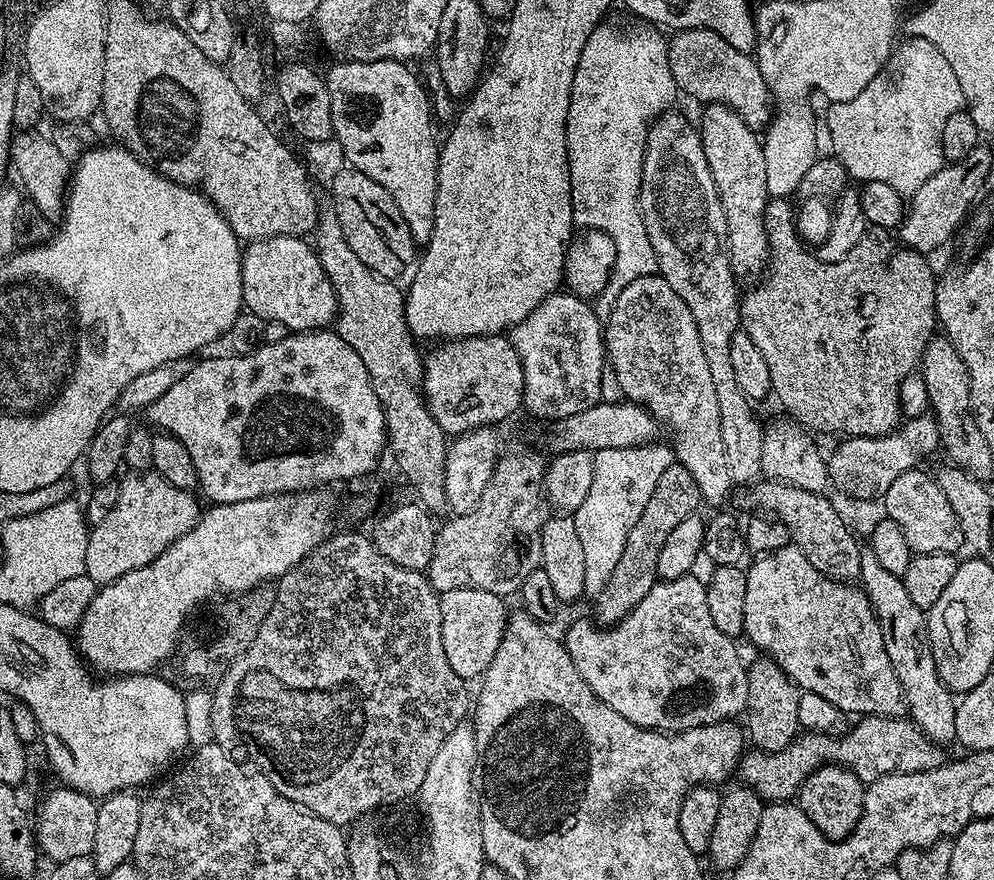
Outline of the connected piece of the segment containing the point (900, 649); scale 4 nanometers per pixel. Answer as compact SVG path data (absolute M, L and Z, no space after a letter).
M871 550L861 551L859 583L876 612L882 642L886 642L886 655L890 657L890 666L894 666L895 683L900 684L904 691L907 715L935 744L948 746L948 743L956 740L954 718L957 701L942 678L938 678L925 609L914 606L903 579L890 574L890 570L886 570L878 558L874 558Z

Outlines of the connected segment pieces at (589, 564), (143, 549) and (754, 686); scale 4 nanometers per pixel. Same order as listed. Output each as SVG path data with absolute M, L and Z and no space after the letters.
M653 442L636 447L620 447L618 450L600 450L593 453L592 460L594 475L590 491L572 517L582 550L585 551L584 591L587 595L595 596L614 572L626 544L626 537L646 508L662 472L676 459L669 445L662 446L660 442Z
M155 470L143 474L128 474L125 480L119 481L120 493L118 502L114 502L114 510L102 518L102 522L91 525L86 546L86 566L84 575L90 577L97 586L103 586L122 578L122 574L130 574L130 570L138 570L154 558L162 555L174 542L185 536L202 515L202 507L192 497L193 493L187 488L170 486L166 478L162 478Z
M759 658L748 668L748 707L746 717L748 716L748 728L746 724L746 736L749 741L752 740L757 749L762 752L777 752L782 750L788 744L791 744L798 735L800 723L798 722L798 698L800 689L793 684L792 679L778 667L775 660L771 658Z

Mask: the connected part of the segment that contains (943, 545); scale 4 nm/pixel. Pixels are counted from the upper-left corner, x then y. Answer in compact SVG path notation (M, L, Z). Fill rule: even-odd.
M919 467L912 468L906 474L902 474L890 486L890 490L886 490L886 494L882 498L882 505L886 511L887 519L898 522L902 534L906 537L906 542L910 542L913 553L916 554L938 554L939 552L959 553L959 548L965 547L964 535L958 526L958 514L954 514L954 510L950 510L950 502L946 502L946 494L942 494L942 490L936 484L935 475L920 472Z

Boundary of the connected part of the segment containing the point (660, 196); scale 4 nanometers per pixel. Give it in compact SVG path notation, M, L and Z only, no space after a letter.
M676 111L661 112L648 128L640 183L640 213L646 226L646 234L650 234L650 246L654 246L659 275L674 288L678 297L686 302L694 316L695 325L698 326L703 353L706 354L718 396L722 443L730 478L733 485L748 486L761 475L762 444L766 432L762 424L760 428L759 418L752 413L753 401L749 400L746 394L742 394L738 378L734 378L734 366L730 363L730 338L734 338L734 334L741 331L741 297L738 292L736 296L738 280L732 271L731 258L728 256L726 213L719 200L710 166L707 165L706 154L703 153L697 125L693 121L691 124L682 113Z

